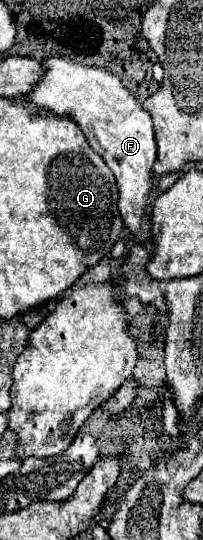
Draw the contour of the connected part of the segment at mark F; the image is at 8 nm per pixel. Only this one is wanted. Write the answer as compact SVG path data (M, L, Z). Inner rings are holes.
M46 58L42 60L44 72L42 78L36 82L36 88L32 88L30 94L24 94L26 100L30 100L34 106L50 110L58 116L68 116L72 118L80 130L84 132L88 144L96 150L96 154L100 154L106 162L106 166L112 170L116 184L118 184L118 210L122 214L122 220L126 224L126 228L130 228L130 232L136 236L136 240L144 242L150 240L150 222L146 218L146 210L148 210L148 196L150 190L154 188L152 184L152 164L156 160L156 140L154 140L154 130L152 130L152 118L150 114L142 108L142 104L124 88L122 80L108 72L108 70L100 70L100 68L92 68L92 66L84 66L84 64L76 64L64 58ZM144 228L146 232L140 234L138 230Z

